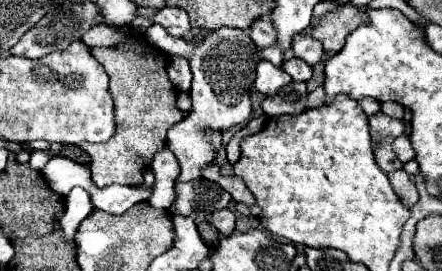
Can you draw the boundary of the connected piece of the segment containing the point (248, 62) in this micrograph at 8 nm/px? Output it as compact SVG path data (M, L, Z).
M153 23L145 31L145 39L167 55L183 55L191 63L193 83L191 83L191 99L193 111L183 117L181 123L173 125L167 133L167 145L175 153L181 175L177 181L195 181L201 179L201 169L215 159L215 147L211 145L207 131L225 131L233 125L239 125L251 115L249 93L255 81L255 67L261 61L257 45L251 41L249 31L221 27L207 35L199 45L191 45L185 39L169 35L161 25Z

